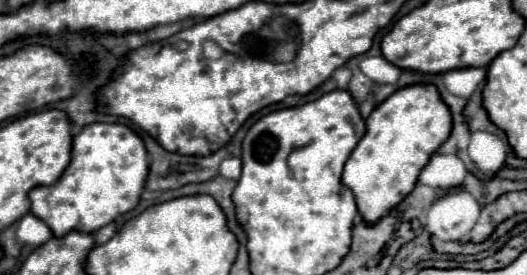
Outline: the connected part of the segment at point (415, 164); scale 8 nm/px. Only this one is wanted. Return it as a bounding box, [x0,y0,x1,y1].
[341,83,451,223]

